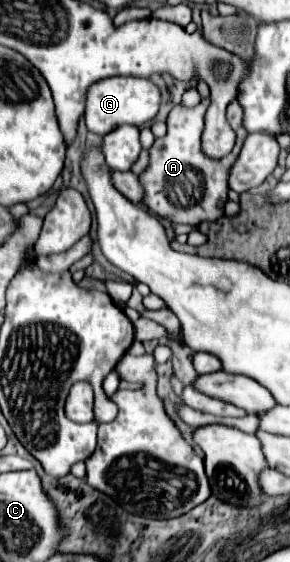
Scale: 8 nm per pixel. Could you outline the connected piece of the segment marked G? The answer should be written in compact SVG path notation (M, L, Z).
M114 76L94 82L86 94L86 112L84 122L90 132L94 134L108 134L110 130L122 124L142 126L150 122L160 108L160 90L148 78L134 78L134 76Z

